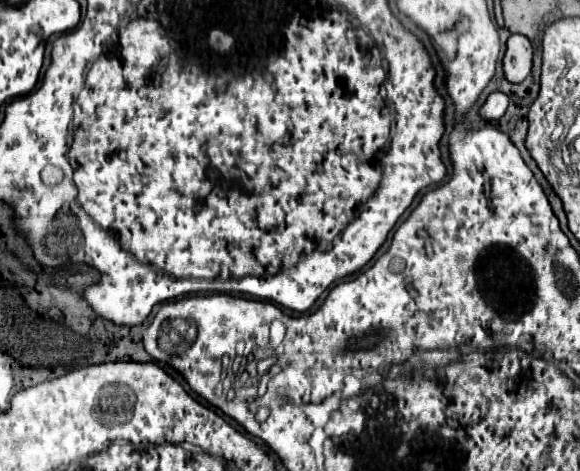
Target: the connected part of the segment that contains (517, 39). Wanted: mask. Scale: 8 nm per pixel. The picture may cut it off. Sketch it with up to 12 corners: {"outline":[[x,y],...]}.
{"outline":[[510,35],[502,69],[510,83],[522,83],[532,69],[532,45]]}

